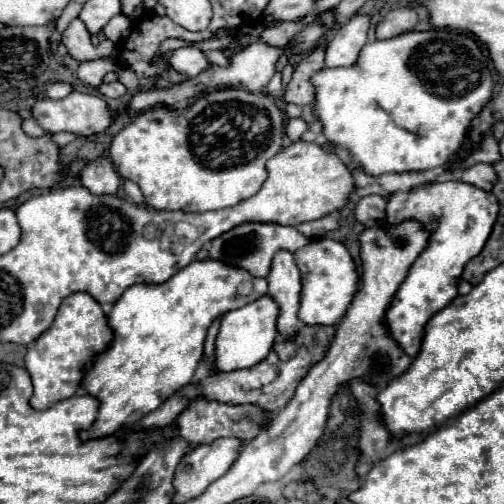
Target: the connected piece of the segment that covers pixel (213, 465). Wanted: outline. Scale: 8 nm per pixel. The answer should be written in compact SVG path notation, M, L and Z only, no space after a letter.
M221 437L211 443L197 445L177 467L175 473L175 503L197 497L215 479L225 475L239 457L243 441L237 437Z

